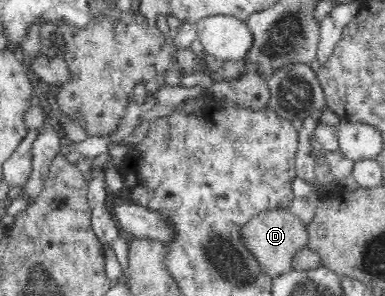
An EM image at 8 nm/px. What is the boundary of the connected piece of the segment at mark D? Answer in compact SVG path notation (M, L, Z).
M267 211L255 215L249 219L240 229L241 248L251 254L252 259L257 263L258 269L271 280L279 275L289 273L293 267L293 257L304 246L308 246L309 233L289 211Z

